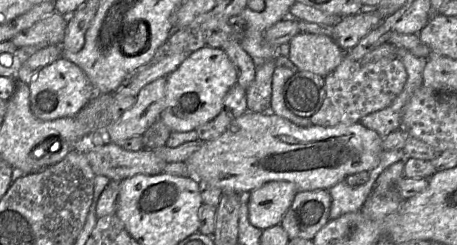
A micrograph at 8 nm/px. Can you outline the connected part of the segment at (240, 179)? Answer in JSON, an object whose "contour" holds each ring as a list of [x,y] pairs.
{"contour":[[[247,111],[220,137],[206,141],[186,161],[188,177],[205,180],[222,192],[251,192],[271,181],[294,183],[298,190],[329,189],[348,175],[370,171],[383,152],[383,138],[360,123],[301,127],[275,113]]]}

